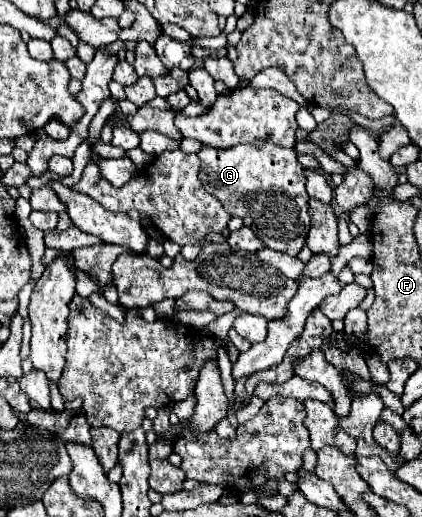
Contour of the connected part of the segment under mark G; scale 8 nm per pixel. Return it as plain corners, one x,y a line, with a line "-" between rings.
272,143
236,145
232,149
214,149
204,145
198,151
198,157
198,179
204,189
222,201
222,207
230,215
240,217
246,227
254,229
266,247
286,255
296,255
304,247
310,227
310,195
306,193
306,175
294,149

